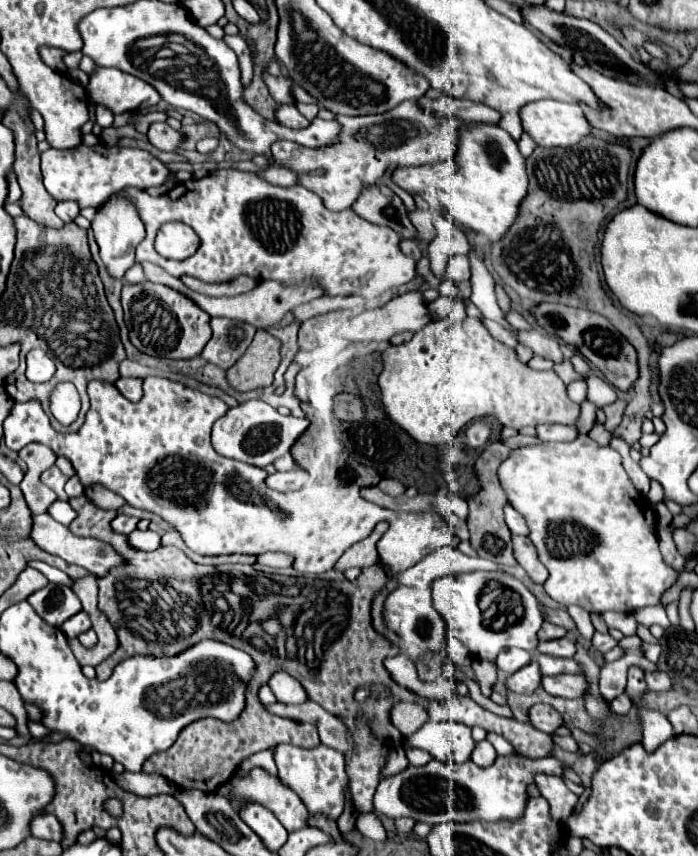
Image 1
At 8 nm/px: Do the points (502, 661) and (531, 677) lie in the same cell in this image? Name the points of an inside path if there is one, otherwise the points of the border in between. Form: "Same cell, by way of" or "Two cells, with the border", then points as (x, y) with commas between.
Two cells, with the border (509, 675), (515, 674), (515, 672), (518, 672), (521, 668), (528, 666), (532, 662), (533, 658)

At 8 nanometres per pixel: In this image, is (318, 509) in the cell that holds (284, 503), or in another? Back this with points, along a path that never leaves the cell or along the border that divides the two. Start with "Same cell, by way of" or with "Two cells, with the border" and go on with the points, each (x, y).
Same cell, by way of (301, 505)

